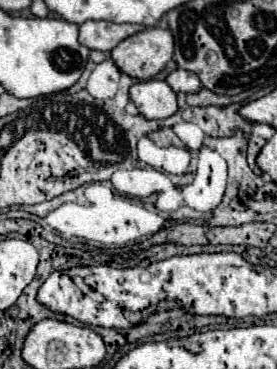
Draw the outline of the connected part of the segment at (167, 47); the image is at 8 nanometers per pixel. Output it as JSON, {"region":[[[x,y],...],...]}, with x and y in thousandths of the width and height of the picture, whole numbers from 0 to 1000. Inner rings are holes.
{"region":[[[556,70],[440,108],[397,152],[462,206],[542,217],[621,163],[621,146],[628,103],[614,81]]]}

